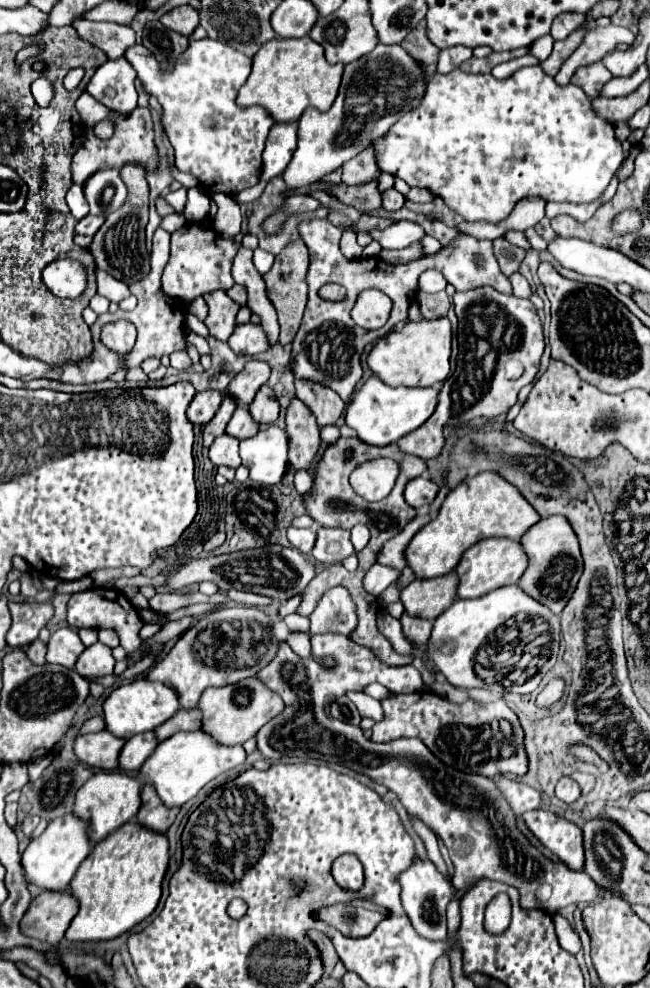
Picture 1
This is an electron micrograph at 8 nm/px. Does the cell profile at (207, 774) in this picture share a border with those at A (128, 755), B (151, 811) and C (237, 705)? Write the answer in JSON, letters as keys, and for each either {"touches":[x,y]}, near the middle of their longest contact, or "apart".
{"A":{"touches":[146,757]},"B":{"touches":[159,798]},"C":{"touches":[216,741]}}

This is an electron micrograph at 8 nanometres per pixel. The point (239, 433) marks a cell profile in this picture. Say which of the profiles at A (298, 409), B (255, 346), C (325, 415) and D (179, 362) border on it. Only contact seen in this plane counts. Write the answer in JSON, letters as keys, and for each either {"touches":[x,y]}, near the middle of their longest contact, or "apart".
{"A":"apart","B":"apart","C":"apart","D":"apart"}

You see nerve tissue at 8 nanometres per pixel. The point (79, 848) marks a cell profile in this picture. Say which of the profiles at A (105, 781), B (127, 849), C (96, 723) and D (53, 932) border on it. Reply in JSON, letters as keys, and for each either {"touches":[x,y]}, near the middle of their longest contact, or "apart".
{"A":{"touches":[86,827]},"B":{"touches":[78,869]},"C":"apart","D":{"touches":[55,891]}}

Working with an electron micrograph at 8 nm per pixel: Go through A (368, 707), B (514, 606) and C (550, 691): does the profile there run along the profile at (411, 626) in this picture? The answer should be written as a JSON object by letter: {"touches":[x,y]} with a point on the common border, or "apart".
{"A":"apart","B":{"touches":[430,632]},"C":"apart"}

